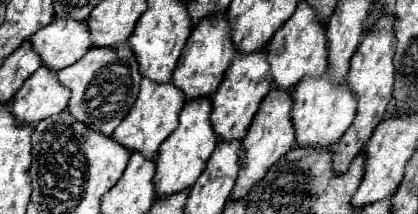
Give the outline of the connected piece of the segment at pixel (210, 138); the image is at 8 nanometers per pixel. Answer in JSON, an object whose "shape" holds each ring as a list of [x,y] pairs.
{"shape":[[[196,97],[196,101],[188,101],[180,113],[180,125],[166,137],[156,155],[156,175],[154,185],[158,197],[166,197],[166,193],[178,193],[178,189],[188,189],[194,185],[198,175],[204,171],[208,157],[212,155],[218,135],[210,123],[212,103],[210,97]]]}

